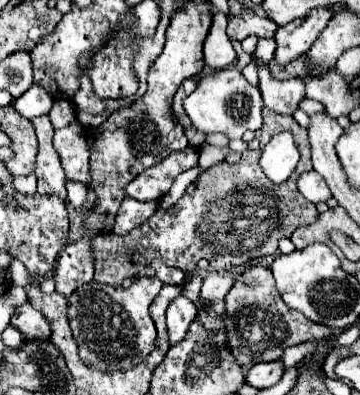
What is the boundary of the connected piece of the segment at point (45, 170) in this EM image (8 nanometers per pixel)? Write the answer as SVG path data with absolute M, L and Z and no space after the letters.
M36 117L32 119L32 125L36 127L38 135L38 157L36 157L36 171L38 177L38 193L42 195L58 195L66 201L66 187L64 187L64 171L58 159L58 153L52 147L52 135L54 129L50 125L50 119Z

